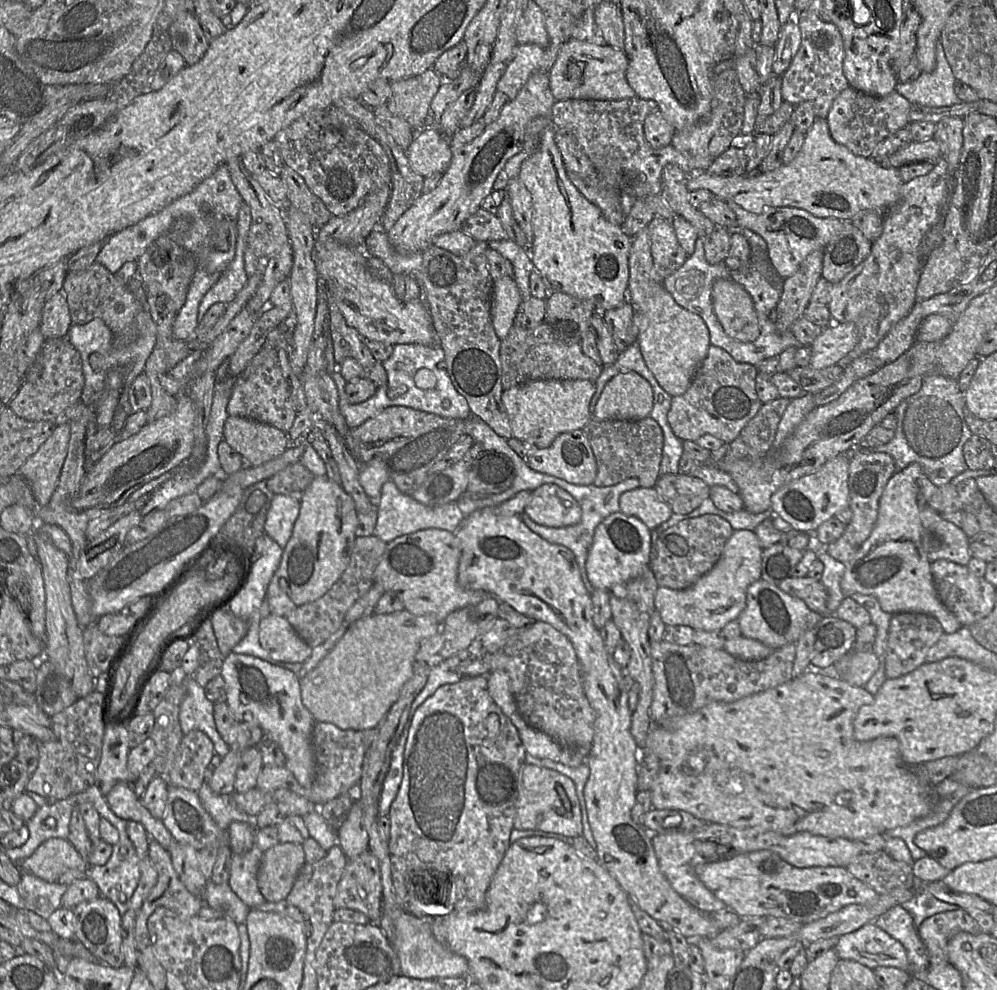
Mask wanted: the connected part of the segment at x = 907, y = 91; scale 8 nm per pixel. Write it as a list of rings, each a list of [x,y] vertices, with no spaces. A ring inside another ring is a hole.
[[[938,41],[935,69],[930,73],[922,72],[917,79],[910,82],[898,81],[895,91],[911,104],[930,107],[951,106],[962,102],[954,91],[956,80]]]

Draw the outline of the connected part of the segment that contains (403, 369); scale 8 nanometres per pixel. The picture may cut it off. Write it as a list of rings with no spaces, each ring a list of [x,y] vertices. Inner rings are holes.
[[[397,344],[391,356],[383,362],[387,372],[387,383],[377,389],[377,392],[365,402],[351,404],[345,395],[346,381],[338,371],[330,371],[336,383],[339,394],[339,410],[349,428],[356,428],[365,421],[377,416],[379,413],[392,406],[405,406],[415,410],[436,414],[445,418],[468,419],[471,411],[467,400],[457,392],[444,367],[438,363],[444,362],[444,351],[438,346],[421,344]],[[420,369],[431,370],[436,377],[436,385],[427,390],[418,388],[414,382],[414,375]]]

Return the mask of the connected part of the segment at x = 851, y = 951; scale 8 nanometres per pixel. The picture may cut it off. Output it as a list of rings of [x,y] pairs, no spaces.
[[[874,923],[838,937],[833,948],[840,959],[852,960],[872,970],[895,967],[912,971],[904,946]]]

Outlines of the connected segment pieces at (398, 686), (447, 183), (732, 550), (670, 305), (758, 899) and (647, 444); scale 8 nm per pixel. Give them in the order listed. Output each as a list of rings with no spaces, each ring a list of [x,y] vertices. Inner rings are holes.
[[[406,610],[384,615],[376,615],[373,613],[365,618],[357,620],[348,628],[347,632],[339,639],[326,657],[310,673],[300,680],[301,699],[303,705],[310,711],[316,722],[330,723],[343,730],[375,729],[398,699],[403,686],[412,677],[415,656],[421,645],[424,641],[436,635],[440,630],[441,622],[434,617],[416,615]]]
[[[548,72],[534,73],[516,98],[502,108],[499,117],[486,126],[481,135],[453,150],[451,162],[439,184],[430,192],[422,194],[387,232],[393,248],[402,254],[423,252],[439,235],[461,229],[463,222],[472,216],[481,207],[483,200],[491,194],[494,182],[507,161],[525,150],[525,131],[528,123],[537,117],[549,117],[556,101],[550,90]]]
[[[734,530],[717,563],[698,581],[681,590],[657,589],[655,610],[666,626],[684,625],[695,631],[723,629],[729,622],[738,619],[746,606],[749,585],[760,579],[762,551],[763,547],[754,531]]]
[[[647,229],[640,231],[632,242],[629,254],[629,282],[627,290],[628,300],[635,308],[633,323],[640,329],[637,344],[643,359],[653,373],[658,384],[672,397],[684,394],[691,381],[705,359],[711,345],[708,327],[704,320],[680,306],[671,294],[664,288],[662,281],[653,278],[653,258],[651,254],[650,236]]]
[[[757,850],[748,853],[737,854],[720,862],[708,863],[699,866],[696,874],[702,883],[722,902],[726,904],[729,910],[736,913],[740,918],[784,918],[791,921],[797,921],[803,925],[824,918],[827,915],[841,909],[850,904],[865,904],[872,902],[878,897],[878,893],[855,878],[847,869],[847,867],[809,867],[797,868],[783,861],[776,853],[771,850]]]
[[[650,417],[638,421],[592,419],[584,426],[582,432],[587,437],[593,450],[597,475],[593,485],[597,487],[614,486],[626,479],[636,478],[640,482],[639,488],[653,488],[660,478],[660,464],[663,452],[663,431],[659,424]]]

